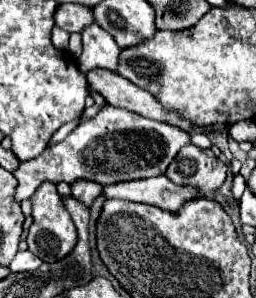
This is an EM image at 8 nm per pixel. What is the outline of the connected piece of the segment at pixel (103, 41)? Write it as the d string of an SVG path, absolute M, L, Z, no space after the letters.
M97 23L89 25L83 33L83 53L77 59L79 71L89 73L93 69L109 69L117 73L121 49L115 45L113 37L105 33Z

